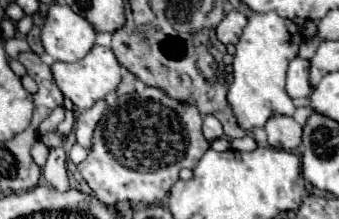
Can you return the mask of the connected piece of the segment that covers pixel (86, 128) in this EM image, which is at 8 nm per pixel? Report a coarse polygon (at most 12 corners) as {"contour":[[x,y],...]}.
{"contour":[[104,100],[78,114],[76,142],[92,148],[92,134],[104,114]]}

